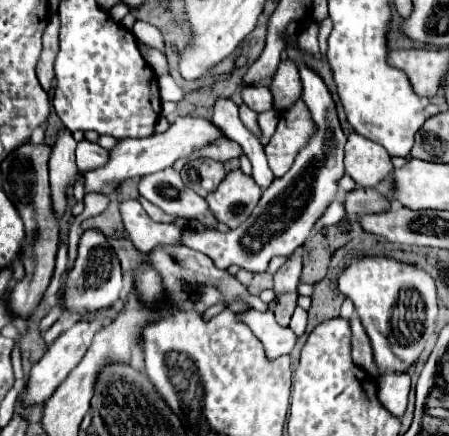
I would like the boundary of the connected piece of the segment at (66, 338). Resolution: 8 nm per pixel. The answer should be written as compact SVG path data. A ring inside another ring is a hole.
M81 319L77 323L73 323L73 327L65 333L61 333L47 349L47 353L41 357L41 361L31 369L31 377L29 377L29 383L27 383L27 389L23 393L23 403L29 405L29 403L43 403L51 397L51 393L65 381L65 377L79 365L81 357L87 353L89 345L91 345L91 339L93 339L93 333L89 331L91 329L91 321L87 319Z

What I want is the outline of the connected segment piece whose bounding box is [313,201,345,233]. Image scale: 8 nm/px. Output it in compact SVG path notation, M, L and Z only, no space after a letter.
M333 201L333 203L329 205L329 209L323 213L321 221L317 221L317 225L315 225L313 233L317 233L317 231L321 231L321 229L325 229L325 227L329 227L329 225L337 223L337 221L341 221L343 217L345 217L345 207L343 207L343 201Z

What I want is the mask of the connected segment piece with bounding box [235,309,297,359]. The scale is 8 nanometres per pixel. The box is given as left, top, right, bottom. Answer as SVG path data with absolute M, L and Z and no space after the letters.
M249 309L249 311L239 311L235 315L243 323L247 323L249 329L263 341L265 351L271 359L285 355L285 353L291 353L291 349L297 343L297 335L289 327L279 325L271 311L259 313L259 311Z

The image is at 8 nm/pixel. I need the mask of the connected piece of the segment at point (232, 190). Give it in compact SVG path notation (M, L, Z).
M235 169L227 173L221 185L205 199L217 221L229 227L239 227L255 209L261 191L263 189L253 181L251 175L245 175L241 169Z

